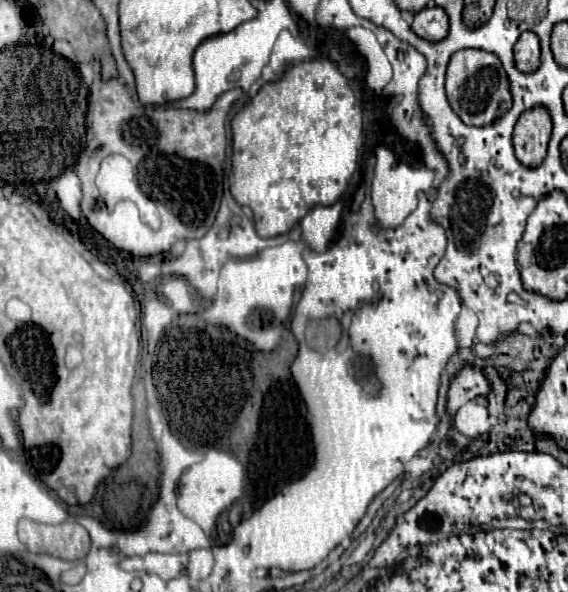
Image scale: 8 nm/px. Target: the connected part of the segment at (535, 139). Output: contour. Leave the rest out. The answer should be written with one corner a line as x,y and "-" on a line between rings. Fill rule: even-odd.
546,107
524,111
514,127
514,149
522,165
536,167
546,157
546,145
552,131
552,119

